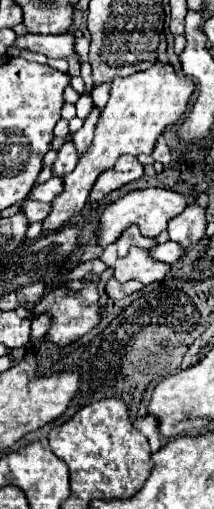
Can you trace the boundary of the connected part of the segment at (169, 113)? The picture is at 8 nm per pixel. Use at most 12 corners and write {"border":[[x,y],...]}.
{"border":[[170,65],[115,78],[94,141],[42,231],[86,205],[122,153],[150,155],[186,111],[194,83]]}

